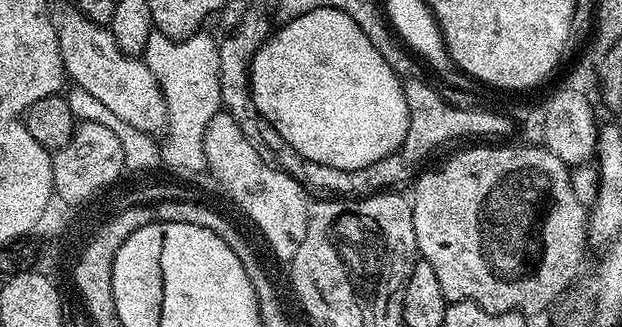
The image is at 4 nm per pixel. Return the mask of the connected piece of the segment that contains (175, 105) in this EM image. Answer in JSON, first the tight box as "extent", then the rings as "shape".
{"extent":[142,30,222,172],"shape":[[[153,30],[150,38],[146,38],[146,46],[142,53],[142,61],[156,79],[164,95],[165,106],[168,108],[166,135],[168,141],[163,141],[160,159],[163,167],[173,168],[176,172],[204,172],[208,167],[204,135],[206,126],[222,111],[219,92],[219,43],[217,37],[207,36],[207,31],[195,32],[185,40],[174,40]]]}

